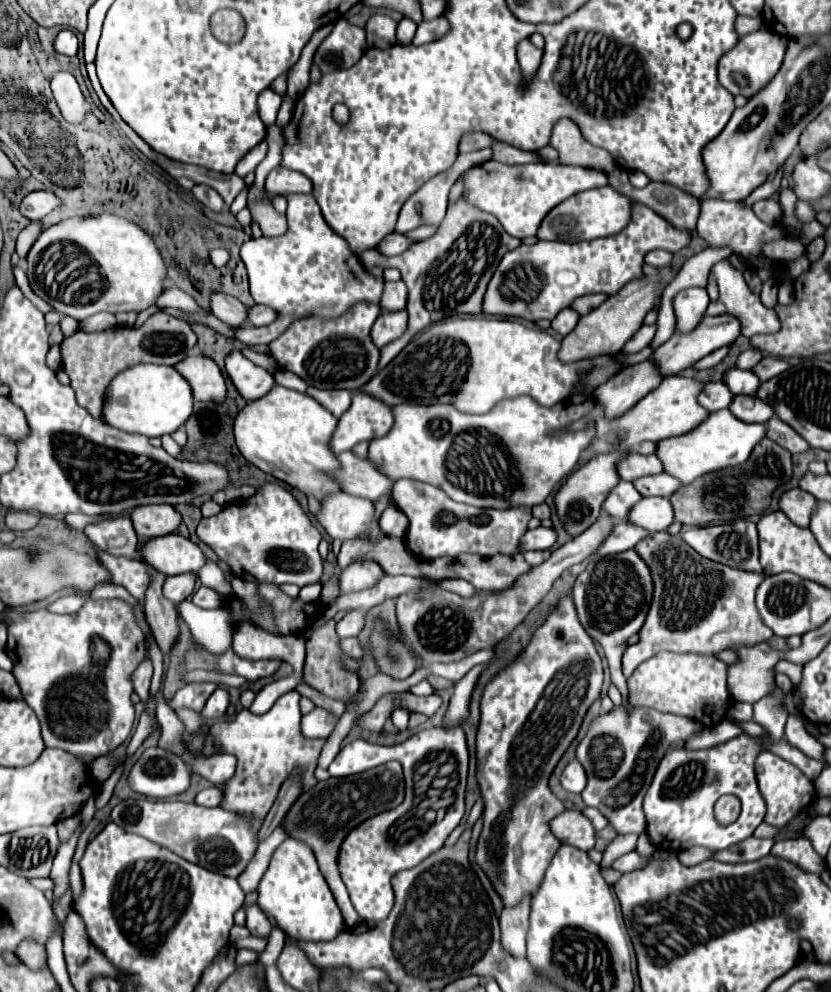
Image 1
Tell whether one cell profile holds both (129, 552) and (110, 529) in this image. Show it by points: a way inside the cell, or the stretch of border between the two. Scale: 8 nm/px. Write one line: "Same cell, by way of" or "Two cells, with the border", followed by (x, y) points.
Same cell, by way of (131, 537)

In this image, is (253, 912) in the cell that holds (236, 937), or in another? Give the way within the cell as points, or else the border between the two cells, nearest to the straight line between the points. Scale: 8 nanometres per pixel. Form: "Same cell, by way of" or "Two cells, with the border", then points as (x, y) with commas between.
Two cells, with the border (246, 927), (249, 929), (249, 932), (253, 934), (253, 936), (257, 936), (257, 938), (267, 940)

